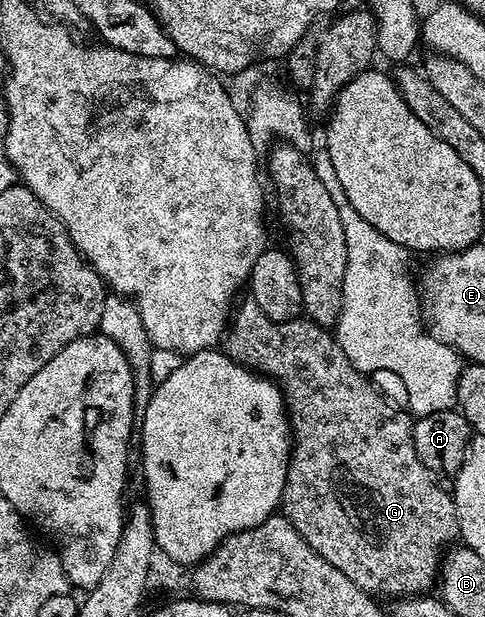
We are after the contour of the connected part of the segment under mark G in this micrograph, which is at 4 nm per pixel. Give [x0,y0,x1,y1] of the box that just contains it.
[223,301,459,601]

